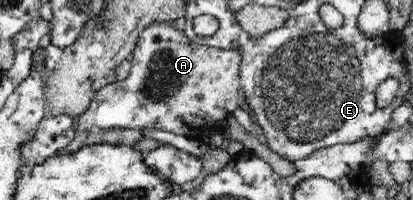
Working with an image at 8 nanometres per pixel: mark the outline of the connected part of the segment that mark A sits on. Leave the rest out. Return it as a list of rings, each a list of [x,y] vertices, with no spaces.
[[[156,23],[153,26],[146,27],[144,31],[141,32],[137,43],[135,44],[135,49],[133,54],[130,56],[131,59],[131,72],[126,80],[122,82],[112,82],[108,86],[100,88],[97,95],[91,100],[90,106],[82,113],[78,118],[73,120],[72,129],[76,135],[86,132],[86,134],[100,134],[102,130],[108,130],[108,128],[126,128],[126,129],[140,129],[141,127],[154,127],[156,130],[161,128],[163,131],[170,132],[176,135],[184,135],[189,138],[196,138],[198,141],[202,141],[202,144],[207,144],[210,140],[210,135],[212,133],[221,133],[222,127],[225,127],[225,120],[232,115],[234,110],[238,108],[240,104],[240,76],[242,69],[242,57],[238,54],[238,51],[234,49],[221,49],[214,48],[208,45],[198,45],[194,43],[191,38],[180,30],[174,28],[173,25],[166,23]]]

